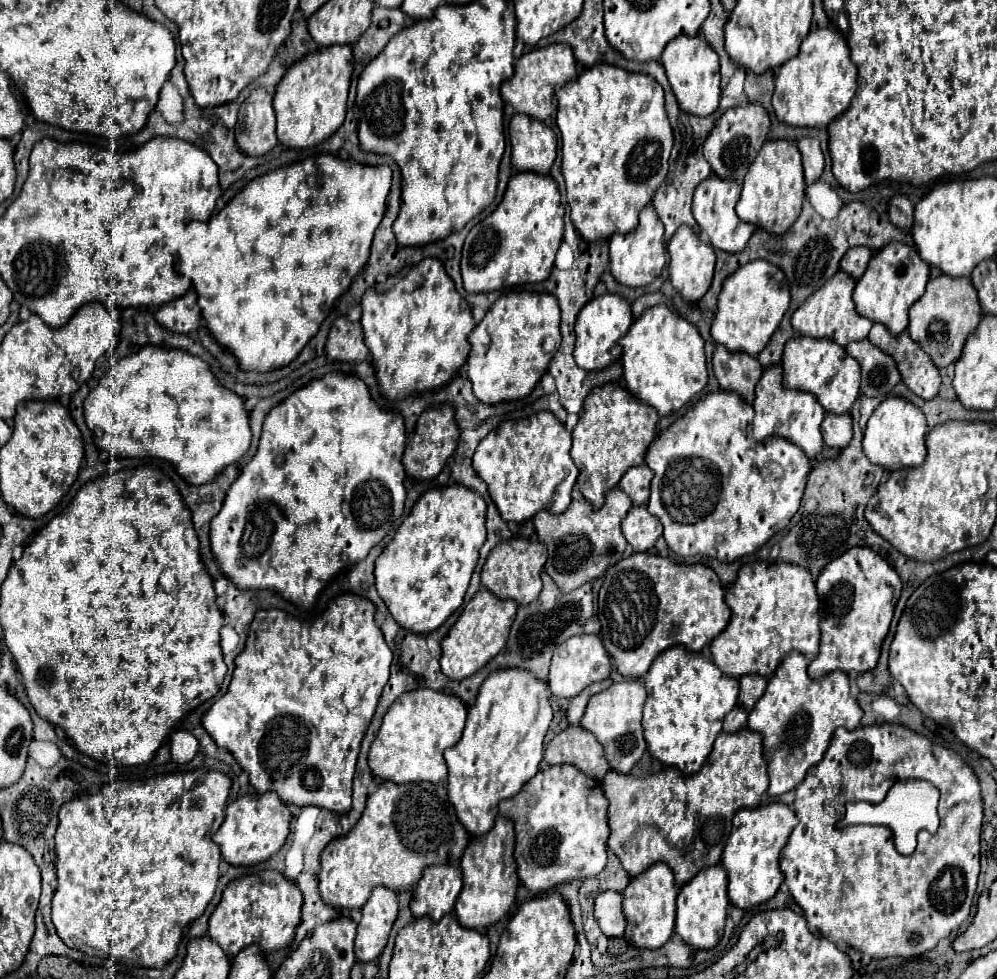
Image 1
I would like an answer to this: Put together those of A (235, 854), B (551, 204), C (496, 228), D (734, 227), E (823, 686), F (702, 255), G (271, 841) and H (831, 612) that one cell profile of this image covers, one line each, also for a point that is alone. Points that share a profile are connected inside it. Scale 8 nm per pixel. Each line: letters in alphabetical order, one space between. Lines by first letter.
A G
B C
D
E
F
H

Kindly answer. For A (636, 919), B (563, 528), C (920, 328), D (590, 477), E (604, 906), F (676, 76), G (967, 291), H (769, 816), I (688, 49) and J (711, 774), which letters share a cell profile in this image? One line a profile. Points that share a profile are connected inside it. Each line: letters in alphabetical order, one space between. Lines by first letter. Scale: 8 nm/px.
A
B
C G
D
E
F I
H
J

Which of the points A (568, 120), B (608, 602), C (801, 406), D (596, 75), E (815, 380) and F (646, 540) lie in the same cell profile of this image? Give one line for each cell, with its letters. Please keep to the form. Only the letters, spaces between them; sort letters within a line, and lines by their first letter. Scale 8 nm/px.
A D
B
C
E
F

